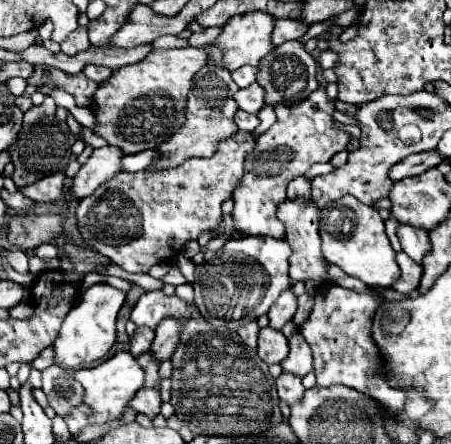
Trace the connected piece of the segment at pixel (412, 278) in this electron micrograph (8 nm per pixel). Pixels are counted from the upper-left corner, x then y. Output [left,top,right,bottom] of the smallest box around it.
[393,251,423,293]

